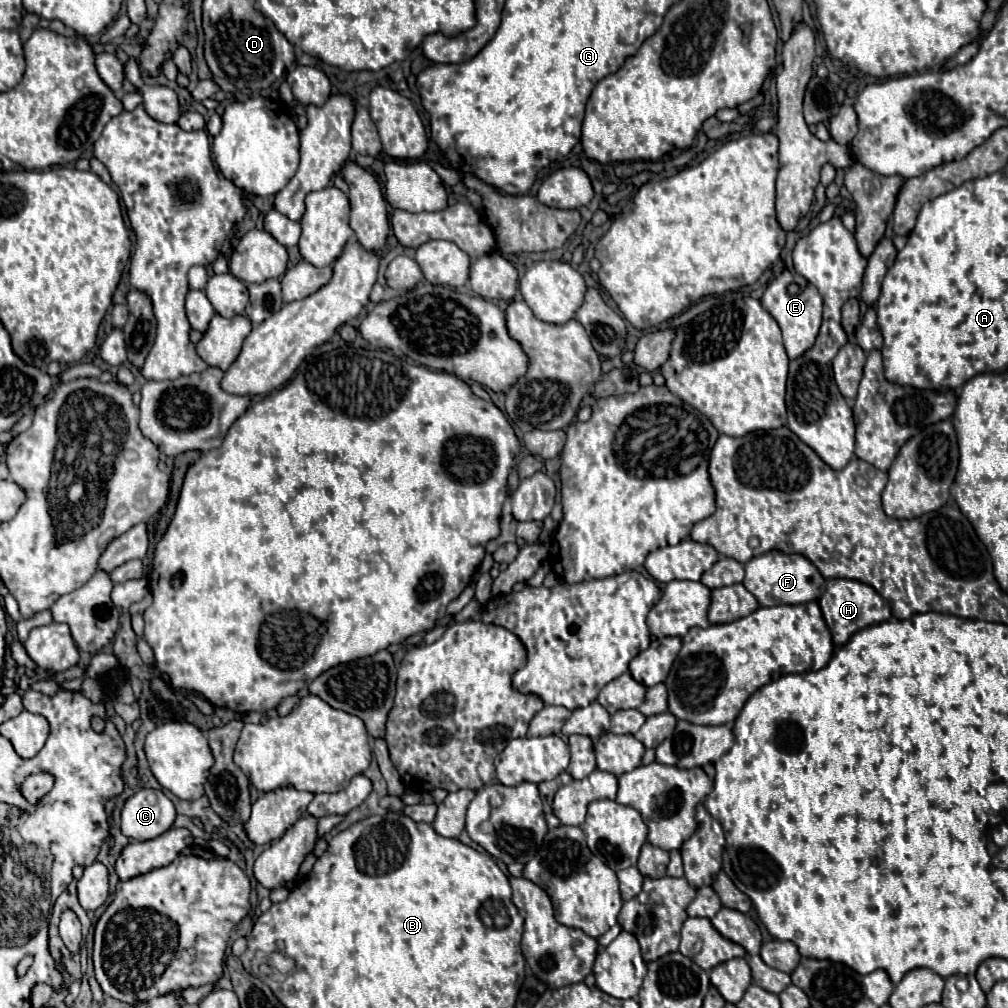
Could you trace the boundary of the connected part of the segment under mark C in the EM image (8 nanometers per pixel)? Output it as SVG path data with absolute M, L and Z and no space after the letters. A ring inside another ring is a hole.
M140 789L122 807L122 833L134 841L146 841L168 831L176 819L172 801L156 789Z

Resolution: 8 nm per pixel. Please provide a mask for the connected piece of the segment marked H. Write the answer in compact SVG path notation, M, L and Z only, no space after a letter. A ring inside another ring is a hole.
M828 579L824 595L819 599L819 605L826 624L832 630L834 645L844 645L860 629L892 619L888 601L884 601L874 591L874 587L852 579Z

